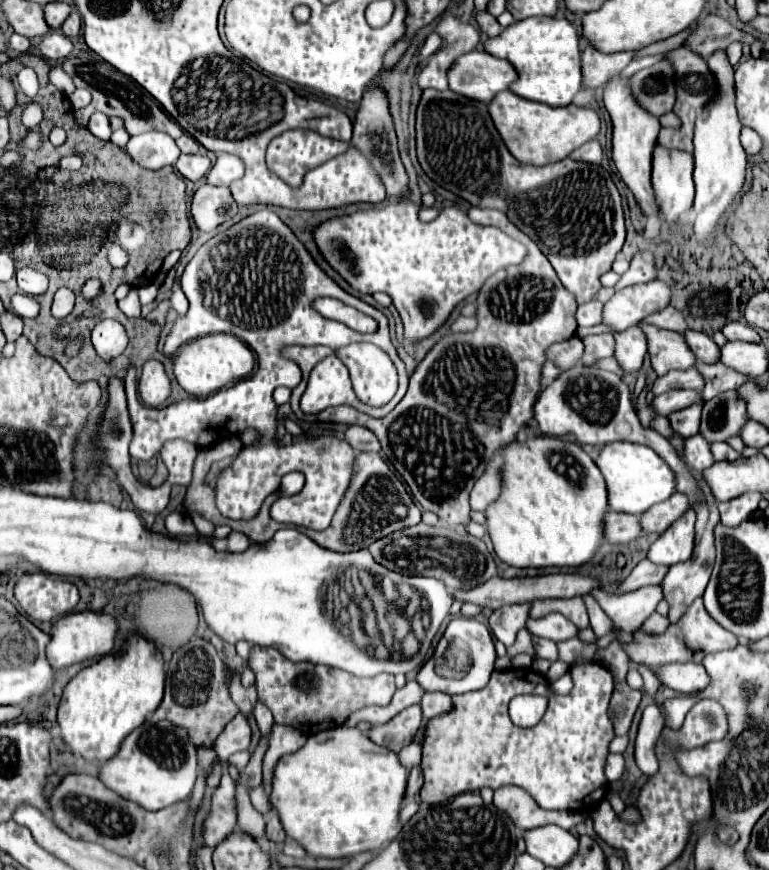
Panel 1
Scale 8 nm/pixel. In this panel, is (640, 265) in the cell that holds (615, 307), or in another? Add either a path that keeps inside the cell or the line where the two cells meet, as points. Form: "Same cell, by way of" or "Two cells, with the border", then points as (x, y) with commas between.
Two cells, with the border (616, 290), (621, 290), (625, 287), (630, 287), (633, 285), (649, 283), (649, 281), (654, 281), (655, 279), (657, 279)

